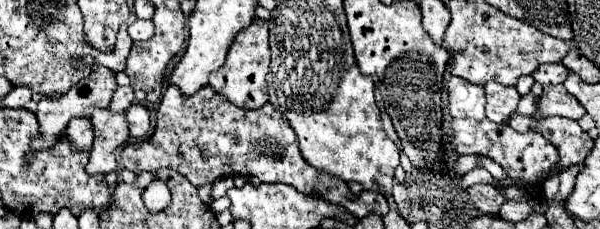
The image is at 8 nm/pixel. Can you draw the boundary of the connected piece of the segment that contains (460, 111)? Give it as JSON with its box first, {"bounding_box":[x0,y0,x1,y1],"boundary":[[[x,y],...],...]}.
{"bounding_box":[447,77,485,121],"boundary":[[[451,77],[447,81],[447,93],[451,117],[471,117],[479,121],[485,117],[485,89],[481,85]]]}

